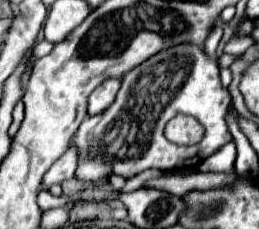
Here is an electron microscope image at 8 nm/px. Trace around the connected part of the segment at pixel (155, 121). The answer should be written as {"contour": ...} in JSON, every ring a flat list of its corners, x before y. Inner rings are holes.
{"contour":[[181,43,159,51,125,73,121,81,123,85,115,103,107,111,87,117,75,135,75,143,81,151,81,163,75,175,77,179,101,181,111,173,127,179,145,169,195,169,203,159,231,141,225,121,231,95,221,87,217,61,209,57,203,47],[173,115,195,117,205,129,203,141,193,147,171,143,163,131]]}

